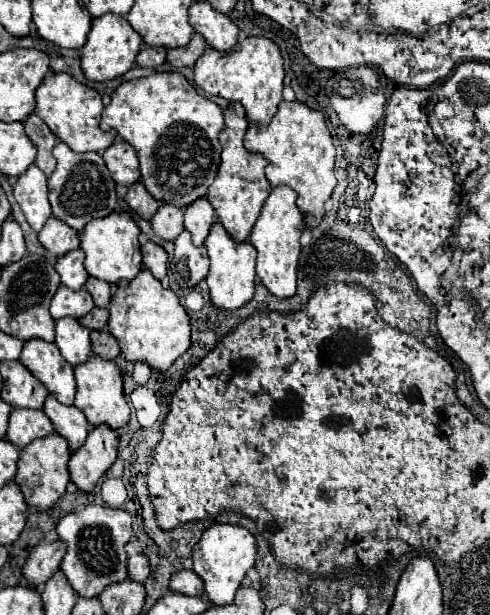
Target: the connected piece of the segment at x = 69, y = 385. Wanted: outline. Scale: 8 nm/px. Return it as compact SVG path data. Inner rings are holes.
M42 340L24 342L20 362L30 370L30 374L34 374L34 378L44 384L48 394L54 394L62 404L72 406L76 394L74 372L54 344Z

